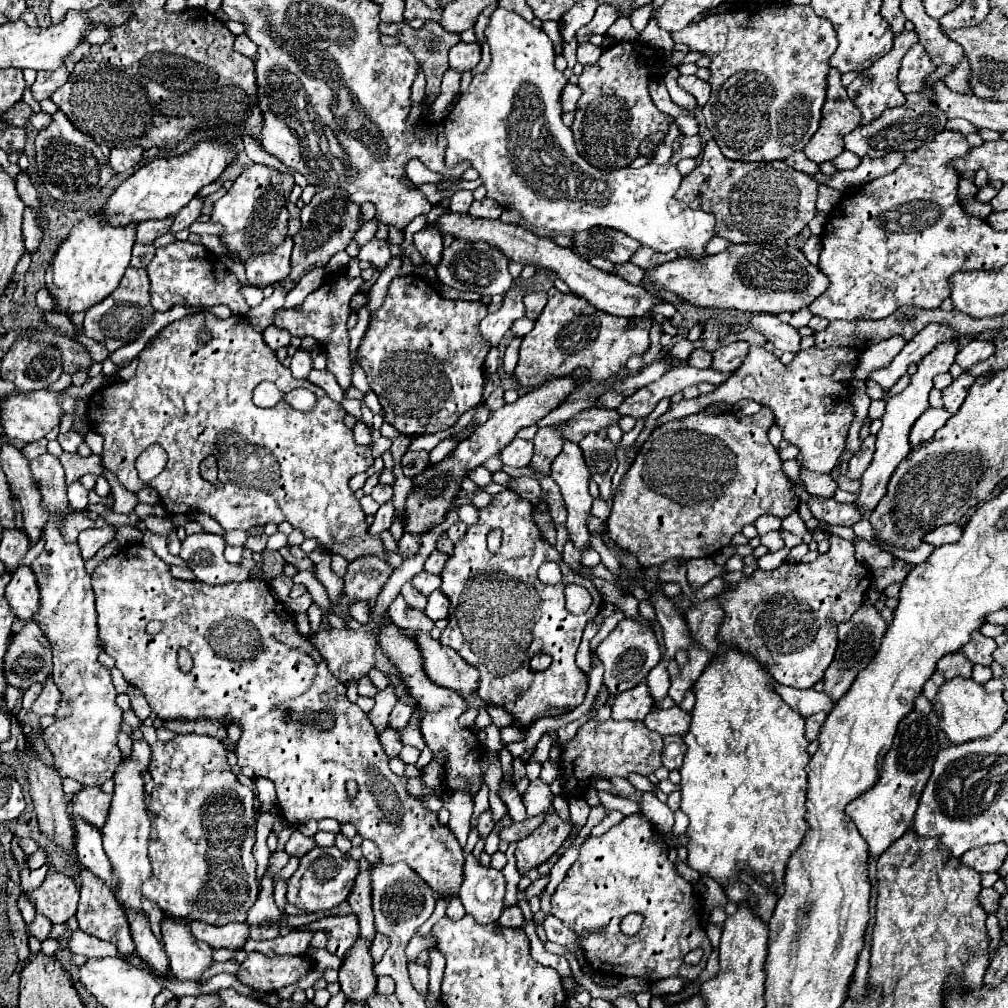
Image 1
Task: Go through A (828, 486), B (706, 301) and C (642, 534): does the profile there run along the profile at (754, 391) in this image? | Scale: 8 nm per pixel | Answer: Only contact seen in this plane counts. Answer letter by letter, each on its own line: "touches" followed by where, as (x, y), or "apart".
A: touches (815, 471)
B: apart
C: touches (680, 418)

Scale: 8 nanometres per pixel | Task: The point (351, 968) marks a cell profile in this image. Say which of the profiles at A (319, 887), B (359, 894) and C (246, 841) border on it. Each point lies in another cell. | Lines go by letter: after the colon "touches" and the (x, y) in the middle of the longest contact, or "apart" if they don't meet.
A: apart
B: touches (365, 938)
C: apart

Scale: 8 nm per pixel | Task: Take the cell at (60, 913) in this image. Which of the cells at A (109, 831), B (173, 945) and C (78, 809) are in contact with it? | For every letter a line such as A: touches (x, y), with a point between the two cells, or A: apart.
A: apart
B: apart
C: apart

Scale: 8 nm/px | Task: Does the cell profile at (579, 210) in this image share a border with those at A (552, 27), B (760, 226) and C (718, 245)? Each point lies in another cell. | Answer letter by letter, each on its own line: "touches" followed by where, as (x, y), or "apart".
A: touches (550, 40)
B: touches (691, 207)
C: touches (706, 243)

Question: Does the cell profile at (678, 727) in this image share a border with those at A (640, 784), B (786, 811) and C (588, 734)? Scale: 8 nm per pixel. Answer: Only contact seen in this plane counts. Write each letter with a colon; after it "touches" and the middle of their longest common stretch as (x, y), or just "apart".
A: apart
B: touches (688, 725)
C: touches (652, 730)

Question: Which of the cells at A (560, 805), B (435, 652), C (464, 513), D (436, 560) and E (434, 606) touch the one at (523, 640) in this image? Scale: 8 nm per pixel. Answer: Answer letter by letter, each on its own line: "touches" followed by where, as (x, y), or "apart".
A: apart
B: touches (464, 660)
C: touches (477, 519)
D: touches (444, 565)
E: touches (446, 600)

